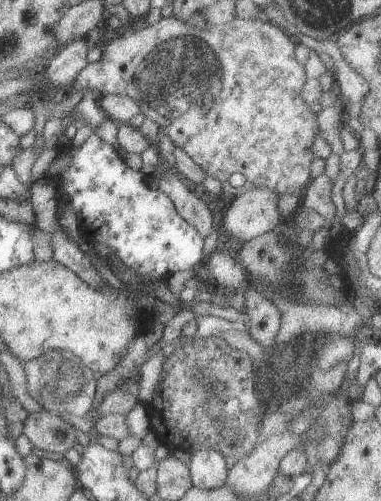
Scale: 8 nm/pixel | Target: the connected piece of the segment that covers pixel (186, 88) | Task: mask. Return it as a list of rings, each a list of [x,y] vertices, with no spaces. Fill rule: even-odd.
[[[173,16],[162,17],[161,21],[154,24],[149,24],[147,27],[143,27],[141,31],[131,31],[126,28],[122,35],[116,36],[111,39],[105,47],[105,51],[102,52],[99,61],[88,63],[80,72],[76,81],[68,89],[69,93],[75,93],[79,90],[89,91],[95,90],[101,96],[103,95],[123,95],[130,97],[141,107],[143,114],[160,125],[160,130],[171,138],[173,143],[183,149],[191,159],[201,169],[215,177],[222,185],[222,195],[224,197],[234,198],[243,192],[259,189],[271,189],[280,196],[284,193],[288,195],[295,195],[295,197],[301,197],[304,192],[305,186],[312,180],[310,167],[311,162],[314,160],[312,152],[313,141],[315,141],[315,135],[319,133],[318,129],[318,114],[311,111],[310,103],[303,99],[302,87],[309,79],[305,74],[305,67],[302,63],[299,63],[295,57],[295,47],[297,45],[296,40],[288,35],[288,33],[275,23],[269,22],[265,17],[262,19],[241,19],[239,16],[235,16],[235,19],[231,19],[223,25],[211,25],[207,22],[207,25],[203,29],[195,29],[191,25],[187,25],[185,21],[181,19],[175,19]],[[233,173],[240,173],[245,176],[245,184],[240,187],[233,187],[229,184],[229,177]]]

